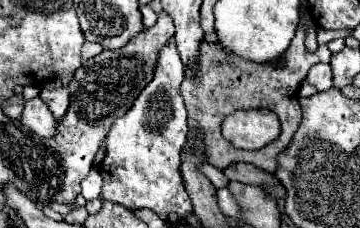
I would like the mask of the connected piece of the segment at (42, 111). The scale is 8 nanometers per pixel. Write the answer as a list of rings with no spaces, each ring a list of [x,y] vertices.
[[[36,96],[24,104],[22,124],[40,138],[54,138],[58,128],[58,118],[50,116],[48,106]]]

